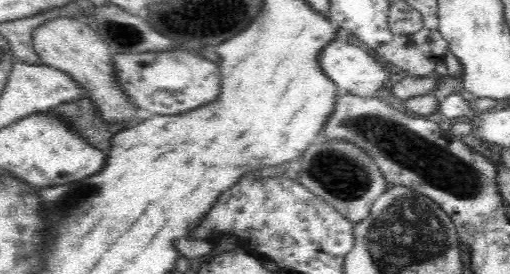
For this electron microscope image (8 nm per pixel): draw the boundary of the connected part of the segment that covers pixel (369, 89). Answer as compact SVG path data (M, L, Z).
M333 39L329 45L319 53L319 66L327 74L343 93L352 93L357 97L377 97L385 87L391 83L391 73L378 63L363 48L351 45L343 40Z

